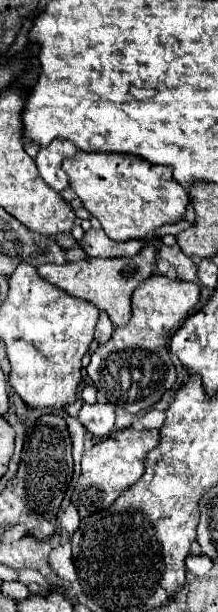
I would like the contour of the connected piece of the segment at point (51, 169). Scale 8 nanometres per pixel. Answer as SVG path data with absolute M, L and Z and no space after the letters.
M53 140L47 148L41 148L35 162L37 162L37 170L39 176L55 190L55 192L63 192L65 188L69 188L67 182L67 174L61 168L61 162L67 156L75 156L77 148L69 142L69 140Z

